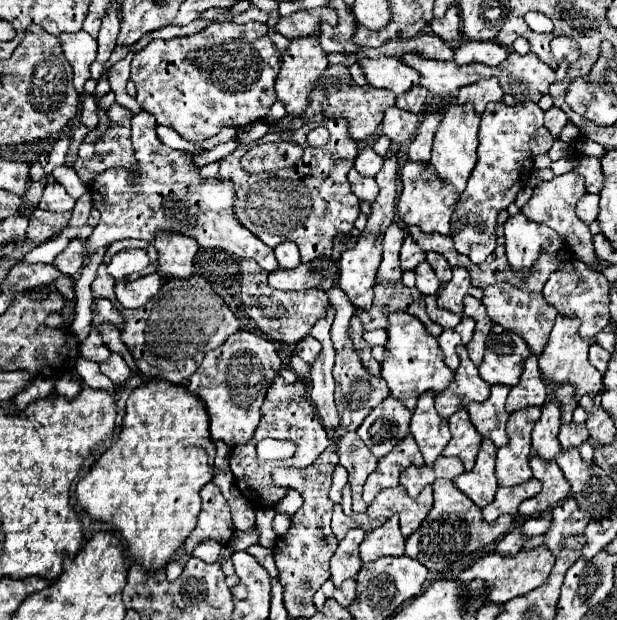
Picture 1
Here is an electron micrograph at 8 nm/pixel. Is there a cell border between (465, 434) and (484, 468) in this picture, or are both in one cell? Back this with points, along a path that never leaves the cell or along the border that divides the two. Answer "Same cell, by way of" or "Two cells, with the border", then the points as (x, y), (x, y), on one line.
Two cells, with the border (465, 471), (470, 471), (474, 467), (476, 458), (478, 457), (478, 452), (481, 448), (483, 437)

